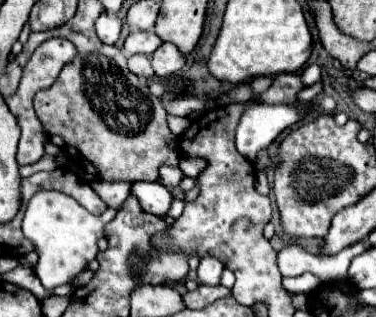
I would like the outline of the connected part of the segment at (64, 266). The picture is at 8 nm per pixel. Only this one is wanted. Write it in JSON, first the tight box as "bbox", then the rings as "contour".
{"bbox":[22,190,116,290],"contour":[[[42,190],[30,198],[22,220],[22,232],[34,244],[38,254],[34,274],[40,278],[46,290],[54,290],[62,284],[72,284],[72,280],[84,272],[92,260],[96,260],[98,240],[104,238],[104,226],[114,219],[116,213],[108,207],[100,216],[90,214],[74,198],[58,190]]]}

